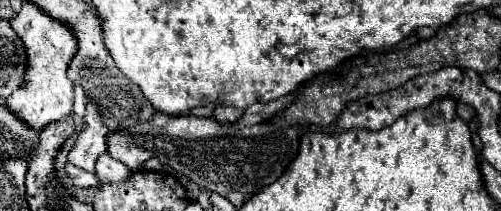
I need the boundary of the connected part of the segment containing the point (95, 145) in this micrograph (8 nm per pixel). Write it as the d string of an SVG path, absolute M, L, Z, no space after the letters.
M90 101L86 105L86 129L78 133L76 145L70 151L70 163L88 171L94 171L96 159L106 153L106 125L98 113L98 107Z

